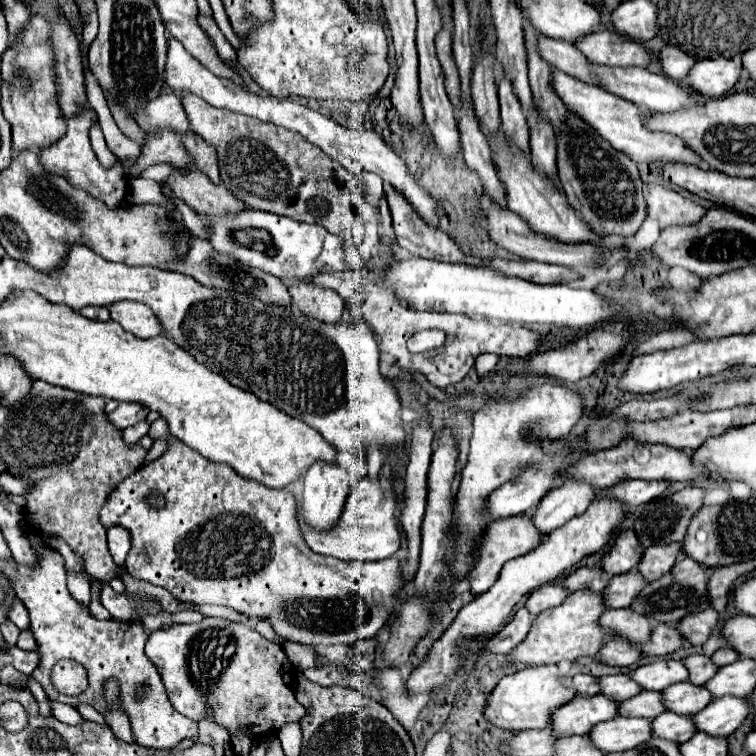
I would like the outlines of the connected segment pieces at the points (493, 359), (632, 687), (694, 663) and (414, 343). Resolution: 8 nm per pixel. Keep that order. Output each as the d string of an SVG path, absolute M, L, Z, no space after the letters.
M484 354L484 356L478 356L476 360L476 372L480 378L486 378L490 376L494 370L496 370L496 364L500 362L498 356L492 356L492 354Z
M626 674L600 676L600 678L596 678L596 684L600 686L600 694L610 698L610 700L614 700L614 702L632 698L632 696L636 696L640 692L636 688L636 684L632 684L632 680L628 680Z
M690 654L682 660L682 664L686 666L688 670L688 682L690 684L696 684L696 686L702 686L708 678L712 678L716 674L716 666L712 664L712 660L708 656L702 656L702 654Z
M424 330L424 332L414 334L408 340L408 350L410 352L426 352L426 350L432 350L434 346L442 346L444 344L444 338L446 338L446 334L440 332L440 330Z

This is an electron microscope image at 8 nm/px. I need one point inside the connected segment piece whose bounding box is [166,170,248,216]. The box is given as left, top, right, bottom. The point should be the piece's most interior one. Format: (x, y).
(197, 190)

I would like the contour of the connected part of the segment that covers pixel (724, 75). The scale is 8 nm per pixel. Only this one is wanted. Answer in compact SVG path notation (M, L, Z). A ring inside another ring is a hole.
M728 58L698 60L688 72L688 86L708 98L720 98L738 82L742 64Z

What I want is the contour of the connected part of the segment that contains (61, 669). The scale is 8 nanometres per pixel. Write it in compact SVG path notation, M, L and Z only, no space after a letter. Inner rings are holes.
M60 660L54 666L52 682L58 692L74 696L84 692L84 688L88 686L88 676L82 664L73 660Z

